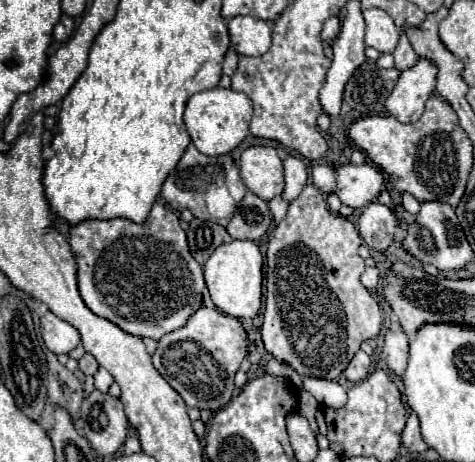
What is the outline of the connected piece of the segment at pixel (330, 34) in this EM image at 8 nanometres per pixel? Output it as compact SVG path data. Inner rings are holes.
M330 17L326 23L324 23L324 29L320 33L322 41L332 41L340 31L340 19L338 17Z

